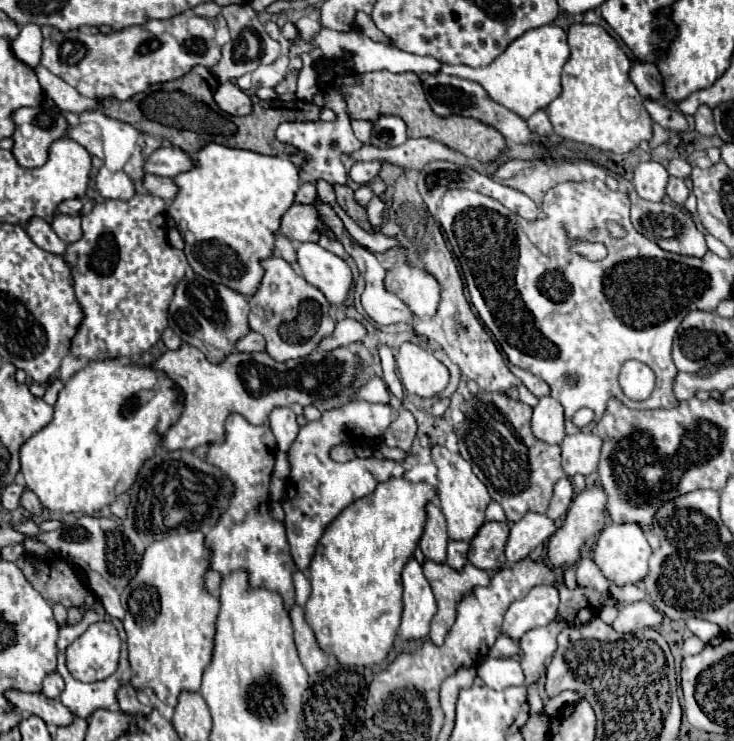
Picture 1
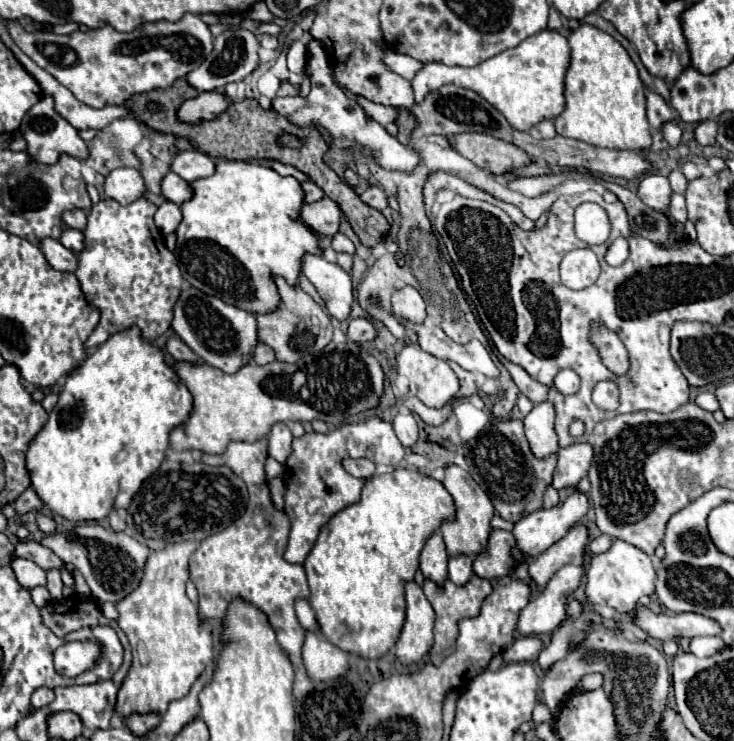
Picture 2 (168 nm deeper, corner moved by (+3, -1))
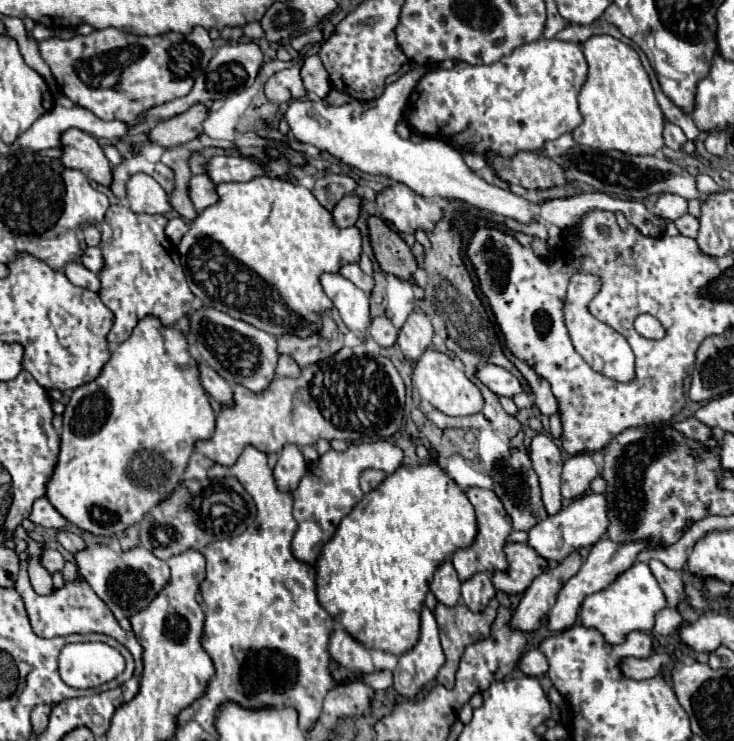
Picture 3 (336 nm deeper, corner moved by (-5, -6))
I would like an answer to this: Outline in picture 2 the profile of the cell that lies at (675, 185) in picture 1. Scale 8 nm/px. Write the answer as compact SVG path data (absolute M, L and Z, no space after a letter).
M678 193L672 195L668 213L670 213L670 217L676 219L678 223L686 223L686 199L684 199L684 195L678 195Z

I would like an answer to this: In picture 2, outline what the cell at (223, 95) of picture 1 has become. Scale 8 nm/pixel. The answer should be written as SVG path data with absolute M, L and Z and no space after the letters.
M208 91L208 93L198 93L194 99L188 99L182 103L182 107L178 109L178 121L182 123L202 123L202 121L212 121L216 119L220 113L224 113L228 109L228 99L220 93Z

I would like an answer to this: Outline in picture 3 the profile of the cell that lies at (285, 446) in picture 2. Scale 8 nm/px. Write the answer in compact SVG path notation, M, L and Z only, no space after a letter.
M288 444L279 454L278 464L274 468L276 484L282 492L292 492L298 488L298 482L306 474L308 464L298 446Z

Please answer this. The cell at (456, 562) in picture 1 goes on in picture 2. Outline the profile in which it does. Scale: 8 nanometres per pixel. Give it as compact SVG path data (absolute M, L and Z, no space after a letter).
M458 555L458 557L452 557L450 563L448 563L448 577L454 585L466 585L472 577L474 577L474 571L472 571L472 557L468 555Z

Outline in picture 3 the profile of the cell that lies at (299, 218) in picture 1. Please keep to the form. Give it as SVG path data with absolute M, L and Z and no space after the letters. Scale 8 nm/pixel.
M344 196L334 206L332 220L340 228L348 228L348 226L354 226L354 222L358 220L358 212L360 212L360 200L354 198L354 196Z

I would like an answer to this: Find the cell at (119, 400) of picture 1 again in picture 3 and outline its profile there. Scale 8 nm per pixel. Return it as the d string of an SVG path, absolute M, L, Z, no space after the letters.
M146 316L138 322L138 326L132 330L130 338L124 340L110 356L110 360L104 364L100 376L84 386L78 386L72 396L70 402L66 404L64 410L64 426L62 426L62 434L60 434L60 454L58 454L58 462L54 466L52 478L46 484L46 498L50 500L50 504L72 524L76 524L78 528L98 534L98 536L120 536L128 526L140 522L144 518L144 514L156 506L160 500L164 500L164 496L168 496L178 484L180 484L180 476L186 468L186 462L194 450L194 442L202 440L202 438L210 438L214 432L214 410L208 402L208 396L200 384L198 378L198 362L190 356L188 352L188 344L184 340L184 336L172 328L172 326L162 326L158 318L154 316Z

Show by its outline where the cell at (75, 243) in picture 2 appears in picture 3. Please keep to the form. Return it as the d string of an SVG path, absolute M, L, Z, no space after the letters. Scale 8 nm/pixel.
M88 246L82 250L82 256L80 256L80 262L92 270L92 272L100 272L100 268L104 266L104 258L102 258L102 252L98 246Z

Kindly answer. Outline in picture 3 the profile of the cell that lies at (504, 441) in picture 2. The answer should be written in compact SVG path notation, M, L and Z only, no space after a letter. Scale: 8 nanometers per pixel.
M512 448L506 458L498 460L490 468L490 478L494 482L494 494L502 500L508 516L512 518L514 530L530 530L536 522L540 522L540 520L544 520L548 516L546 508L542 504L540 486L538 486L538 480L536 480L536 472L532 470L532 462L530 462L528 450Z

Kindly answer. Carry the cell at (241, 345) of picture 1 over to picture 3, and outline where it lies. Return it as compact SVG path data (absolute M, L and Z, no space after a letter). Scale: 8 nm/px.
M280 354L278 366L276 366L276 376L298 376L298 374L300 374L298 364L288 354Z

